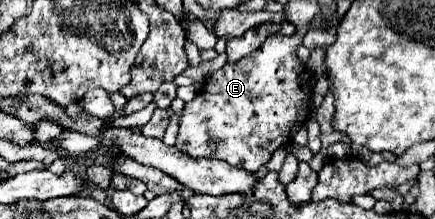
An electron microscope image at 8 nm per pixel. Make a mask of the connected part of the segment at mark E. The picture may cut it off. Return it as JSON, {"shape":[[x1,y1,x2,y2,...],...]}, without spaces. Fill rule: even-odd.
{"shape":[[299,23,295,35,291,37,269,35,253,55,243,57,235,65,225,65,219,71,215,71,207,79,205,87,195,95,195,99,185,103,185,109,177,113,179,135,175,147,187,155,215,157,247,171,257,171,259,167,267,165,273,151,291,143,295,133,301,125,307,123,311,113,311,77,295,53,305,33,307,25]]}

